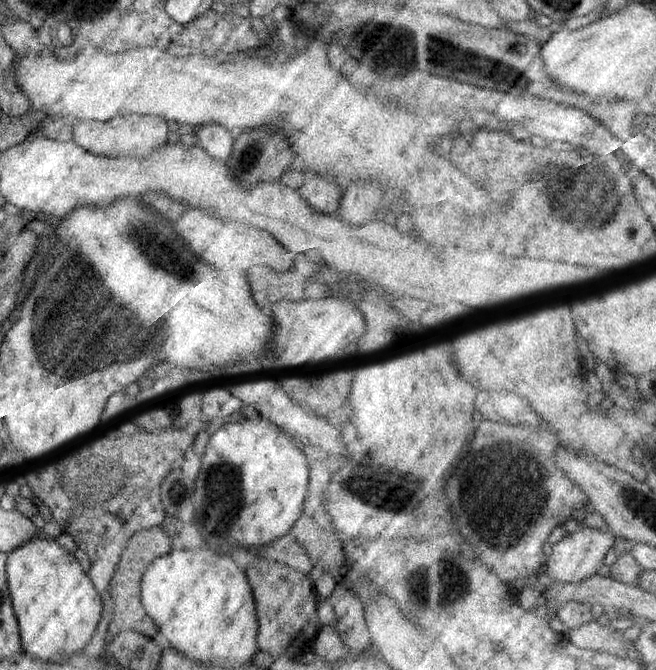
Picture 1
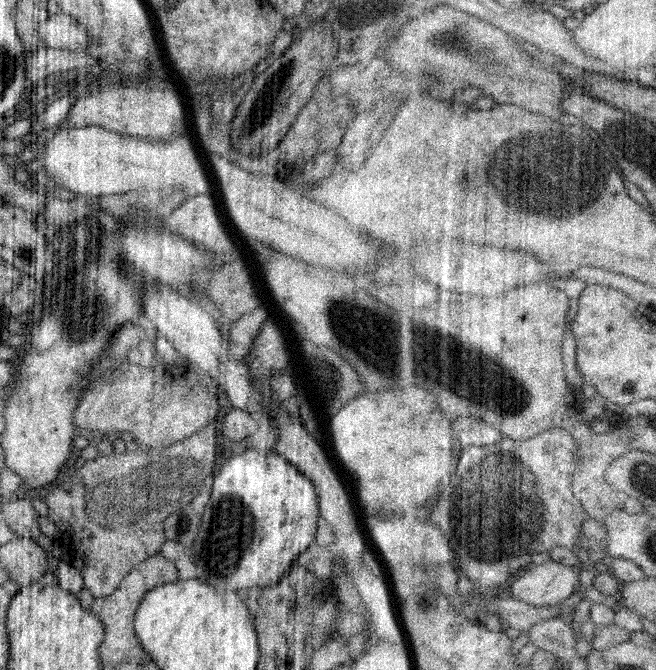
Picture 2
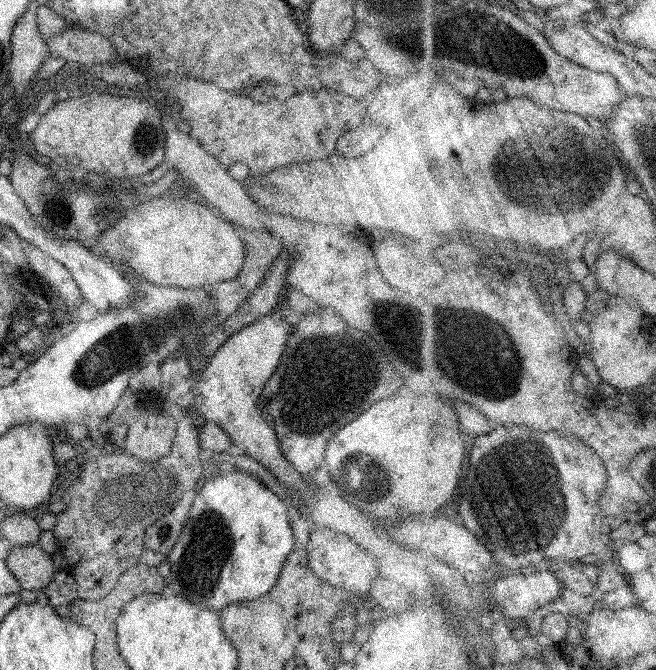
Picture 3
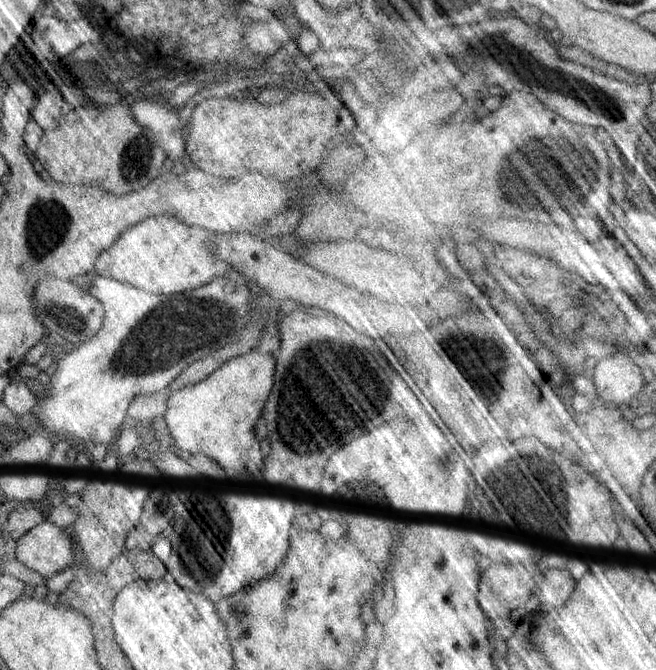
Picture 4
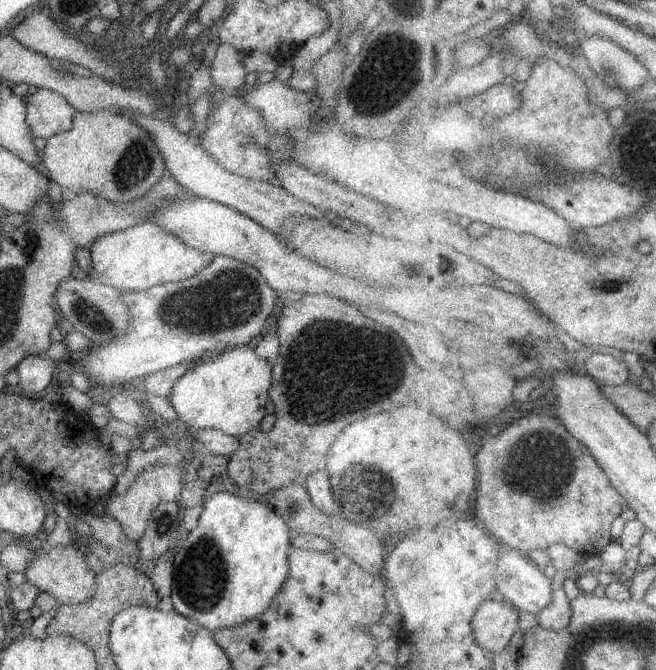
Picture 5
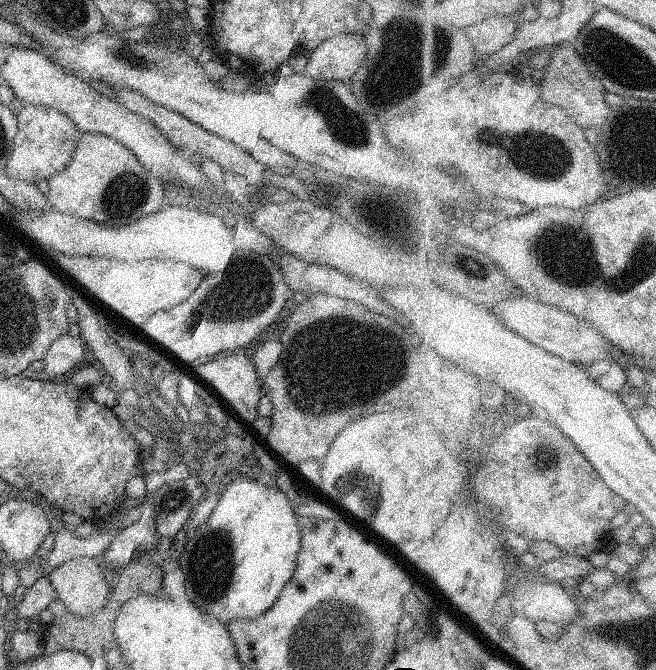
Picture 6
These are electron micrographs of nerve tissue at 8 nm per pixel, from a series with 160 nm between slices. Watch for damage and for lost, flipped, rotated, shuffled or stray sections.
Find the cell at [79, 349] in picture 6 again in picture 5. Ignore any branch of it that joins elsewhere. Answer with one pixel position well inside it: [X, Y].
[35, 374]

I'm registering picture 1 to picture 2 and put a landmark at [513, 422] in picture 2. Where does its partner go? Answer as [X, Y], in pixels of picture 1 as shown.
[528, 392]

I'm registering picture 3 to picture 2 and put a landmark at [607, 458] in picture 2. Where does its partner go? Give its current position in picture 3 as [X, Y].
[617, 455]

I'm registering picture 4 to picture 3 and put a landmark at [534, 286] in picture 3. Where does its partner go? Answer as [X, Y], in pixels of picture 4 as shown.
[532, 300]

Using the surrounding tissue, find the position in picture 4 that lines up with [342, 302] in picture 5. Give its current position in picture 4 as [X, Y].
[340, 316]

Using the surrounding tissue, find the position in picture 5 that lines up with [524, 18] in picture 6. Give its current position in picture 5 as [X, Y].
[523, 25]

